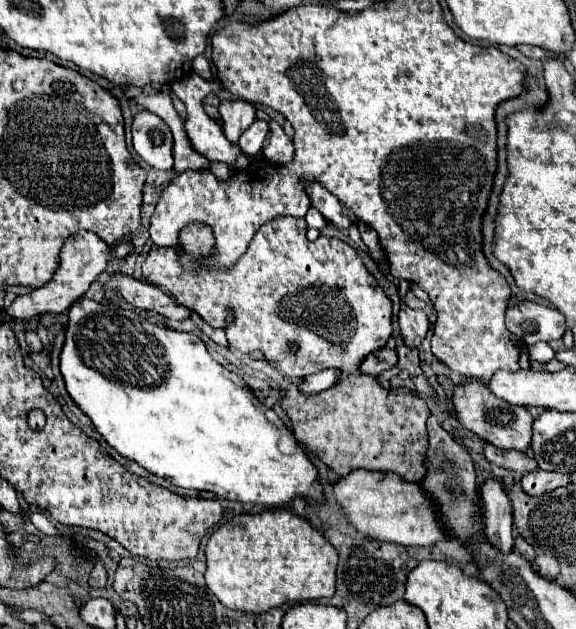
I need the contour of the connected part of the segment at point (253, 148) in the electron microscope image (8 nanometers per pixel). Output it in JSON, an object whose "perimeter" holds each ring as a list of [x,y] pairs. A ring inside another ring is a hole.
{"perimeter":[[[256,119],[242,135],[240,135],[240,149],[246,153],[246,155],[258,155],[262,151],[262,145],[264,145],[264,139],[268,135],[268,121],[262,121],[262,119]]]}

